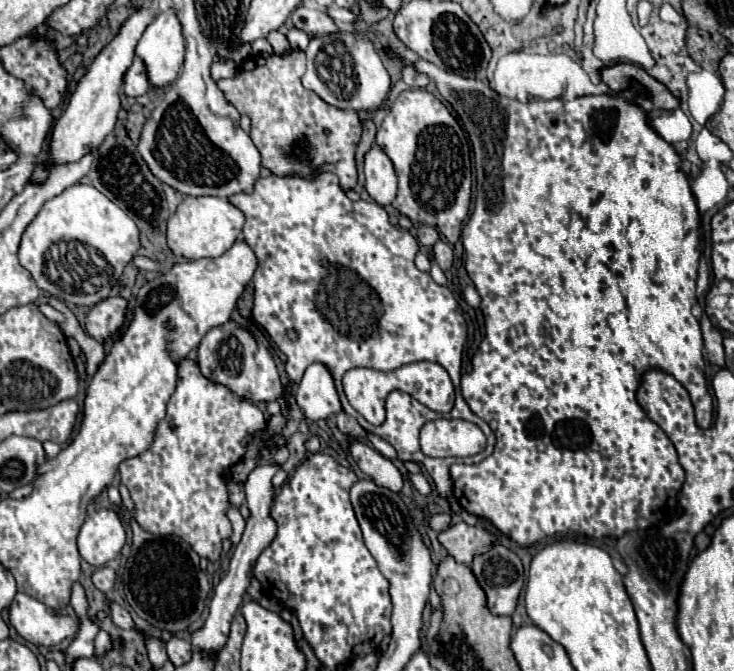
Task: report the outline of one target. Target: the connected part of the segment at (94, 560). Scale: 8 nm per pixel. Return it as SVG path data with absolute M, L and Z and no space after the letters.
M100 508L94 516L88 516L78 534L80 556L96 568L114 560L120 554L124 542L124 522L112 508Z

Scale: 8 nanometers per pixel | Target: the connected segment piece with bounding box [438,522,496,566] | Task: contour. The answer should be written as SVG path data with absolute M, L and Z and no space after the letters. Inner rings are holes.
M456 522L448 530L438 534L438 542L446 548L448 556L452 556L458 564L468 566L472 562L472 556L486 552L488 544L496 542L496 538L480 526L468 526L464 522Z

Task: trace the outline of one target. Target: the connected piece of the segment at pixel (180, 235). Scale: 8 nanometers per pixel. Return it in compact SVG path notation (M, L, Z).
M186 196L174 216L168 220L168 246L176 256L188 260L222 256L240 236L244 214L226 198L218 196Z

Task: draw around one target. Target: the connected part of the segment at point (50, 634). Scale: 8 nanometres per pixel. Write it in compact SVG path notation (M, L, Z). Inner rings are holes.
M16 594L14 602L10 606L10 622L26 642L32 642L36 646L46 646L46 648L58 646L64 640L72 642L78 634L78 622L76 622L74 616L54 612L54 610L50 610L48 606L44 606L42 602L38 602L36 598L32 598L28 594Z

